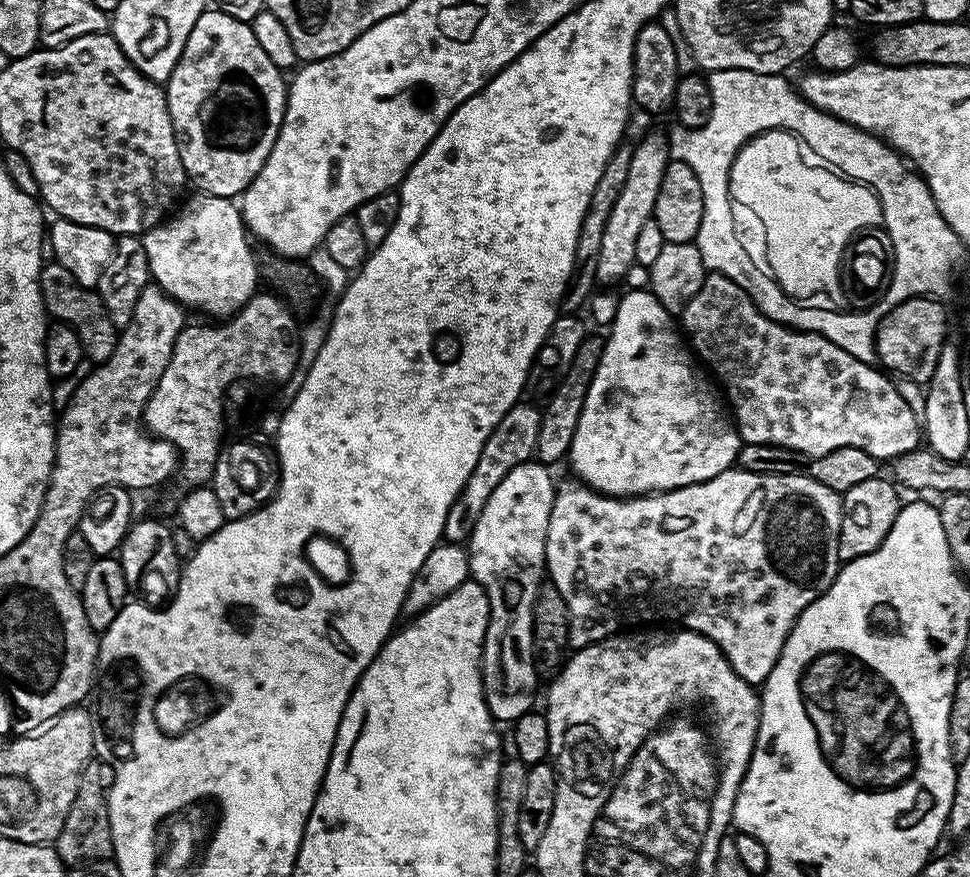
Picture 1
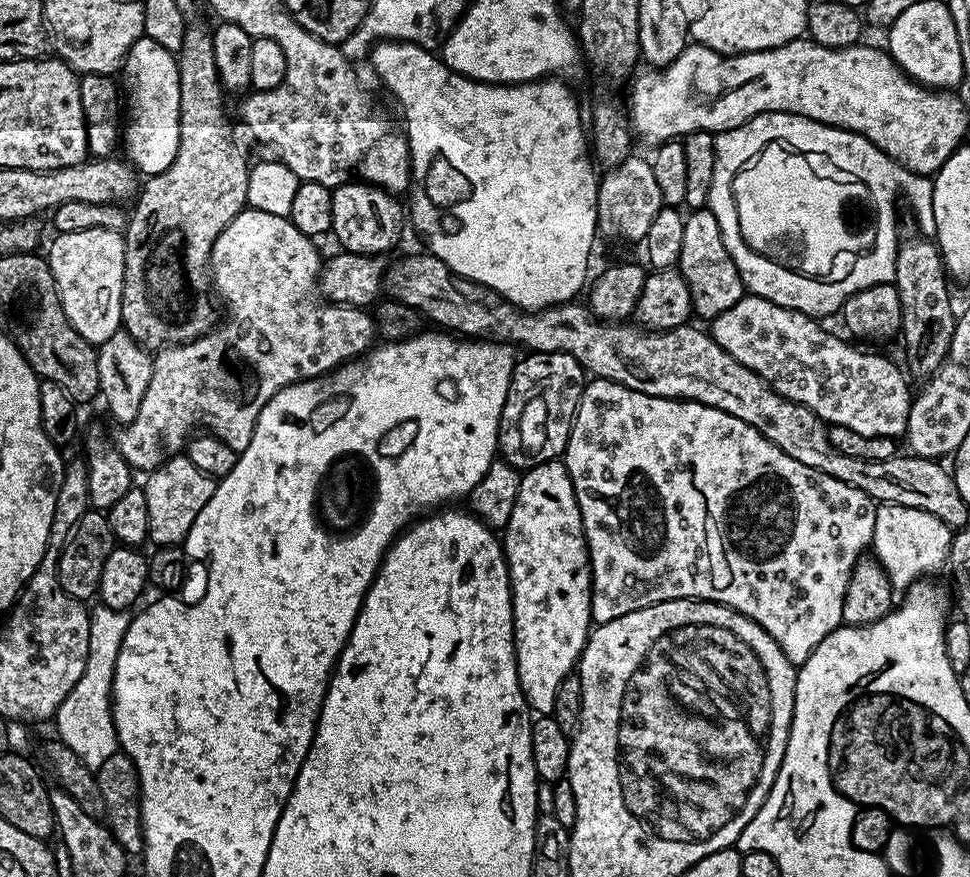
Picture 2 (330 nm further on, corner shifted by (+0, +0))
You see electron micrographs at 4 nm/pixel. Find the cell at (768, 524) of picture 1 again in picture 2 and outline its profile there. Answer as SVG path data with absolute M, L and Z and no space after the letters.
M595 378L589 379L580 393L562 459L578 498L578 510L582 514L584 537L588 543L588 557L592 563L592 619L596 624L622 618L622 614L630 614L658 602L708 600L711 604L725 604L762 626L762 630L766 630L766 634L778 642L794 666L804 664L818 642L822 642L822 638L826 638L826 634L835 628L841 627L842 602L846 598L846 586L850 582L852 568L869 551L874 534L877 505L869 496L862 494L862 490L846 482L838 482L838 478L822 474L822 470L802 466L802 462L778 450L774 442L758 434L754 426L742 422L742 418L734 418L734 414L714 410L699 404L697 400L651 396L630 390L618 382Z

